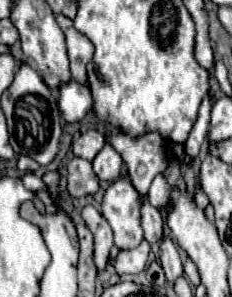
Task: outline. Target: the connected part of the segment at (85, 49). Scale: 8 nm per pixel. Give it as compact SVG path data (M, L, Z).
M57 16L57 24L65 34L65 42L67 42L67 54L69 54L69 62L71 62L71 78L77 84L89 86L89 76L87 76L87 64L93 60L93 44L75 30L73 22L67 16Z

